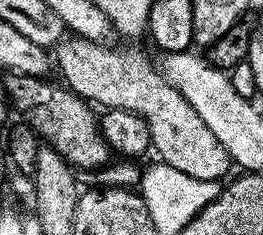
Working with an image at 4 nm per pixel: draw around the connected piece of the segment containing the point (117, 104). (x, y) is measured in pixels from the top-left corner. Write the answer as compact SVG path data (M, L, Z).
M67 38L58 45L59 68L63 71L66 87L82 96L83 99L92 105L101 105L104 109L125 109L137 113L145 118L146 124L150 128L152 149L157 150L160 159L171 167L189 174L193 178L203 181L220 181L222 177L232 169L233 163L223 144L217 140L210 128L207 127L201 116L195 112L193 106L181 98L181 94L176 88L170 88L167 81L159 75L158 71L139 52L114 52L103 44L95 44L92 40L81 40L78 38Z

